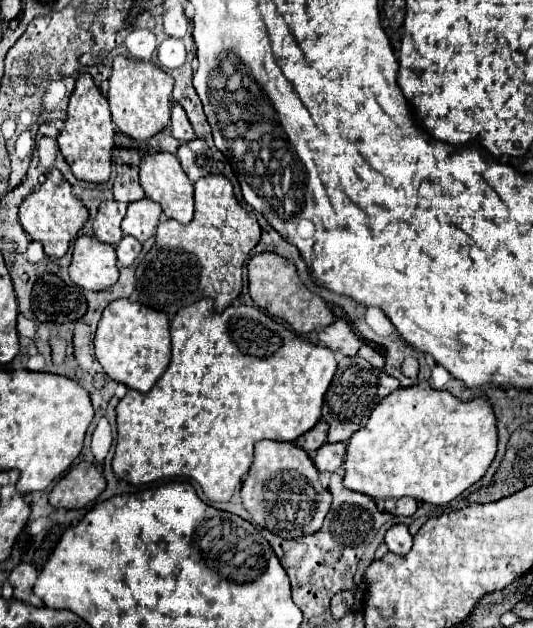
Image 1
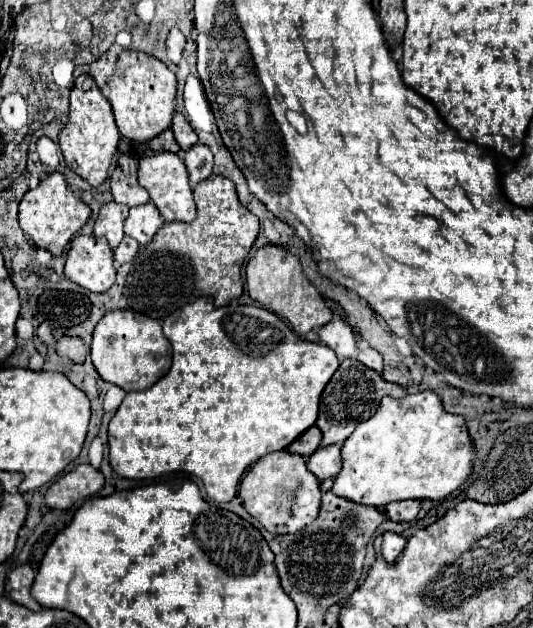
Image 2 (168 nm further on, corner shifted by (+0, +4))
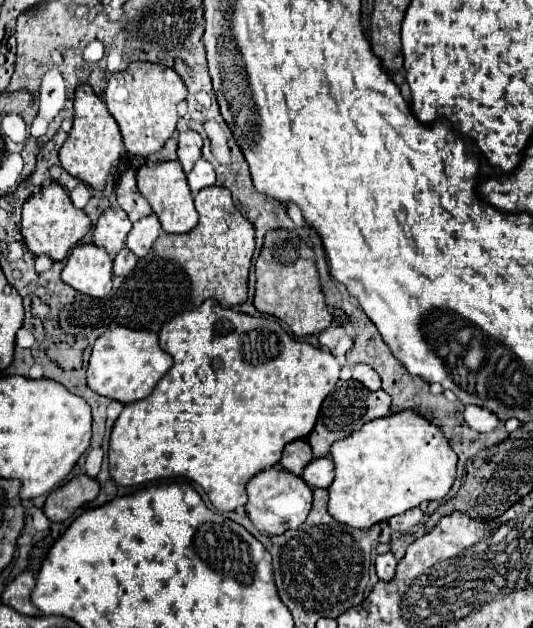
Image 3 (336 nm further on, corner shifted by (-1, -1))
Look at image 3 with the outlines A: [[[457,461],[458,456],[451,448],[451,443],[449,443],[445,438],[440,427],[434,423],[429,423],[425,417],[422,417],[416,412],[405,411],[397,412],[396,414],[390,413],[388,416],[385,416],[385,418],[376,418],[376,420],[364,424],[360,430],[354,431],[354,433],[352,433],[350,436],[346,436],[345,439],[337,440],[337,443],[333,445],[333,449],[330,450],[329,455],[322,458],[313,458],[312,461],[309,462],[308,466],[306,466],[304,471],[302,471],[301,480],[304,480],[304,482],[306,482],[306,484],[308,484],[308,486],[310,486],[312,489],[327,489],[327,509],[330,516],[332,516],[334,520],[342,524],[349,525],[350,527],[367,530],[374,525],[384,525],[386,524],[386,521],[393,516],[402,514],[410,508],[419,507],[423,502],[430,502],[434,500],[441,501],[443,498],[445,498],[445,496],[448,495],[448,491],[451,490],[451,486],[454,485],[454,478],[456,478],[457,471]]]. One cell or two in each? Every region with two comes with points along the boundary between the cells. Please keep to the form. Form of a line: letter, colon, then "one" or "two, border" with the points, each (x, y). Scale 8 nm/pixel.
A: two, border (329, 455), (333, 464), (334, 474), (331, 484), (327, 489)

